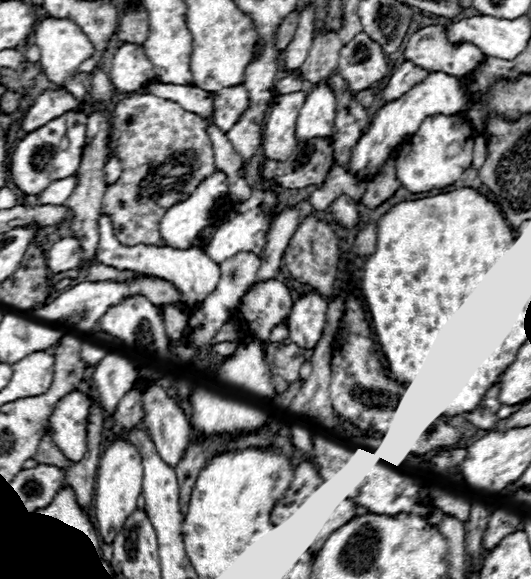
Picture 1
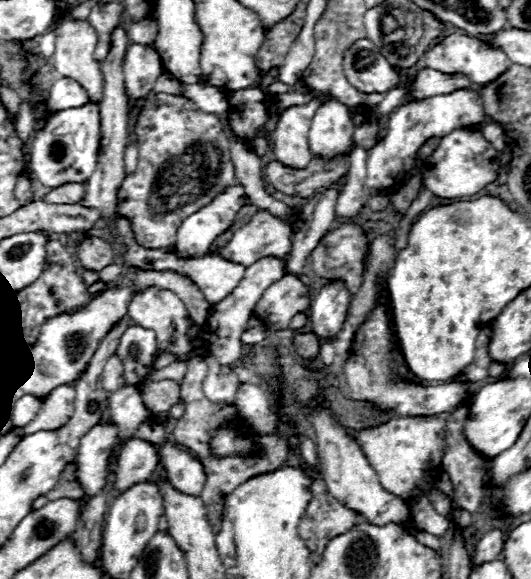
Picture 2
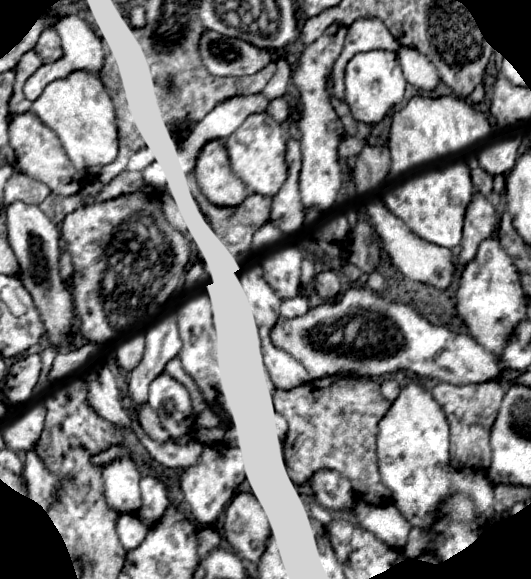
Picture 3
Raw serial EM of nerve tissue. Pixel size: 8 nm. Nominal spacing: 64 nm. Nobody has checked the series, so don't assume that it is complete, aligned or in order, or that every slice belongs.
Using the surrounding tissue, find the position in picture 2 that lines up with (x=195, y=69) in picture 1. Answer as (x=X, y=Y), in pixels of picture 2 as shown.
(x=204, y=65)

